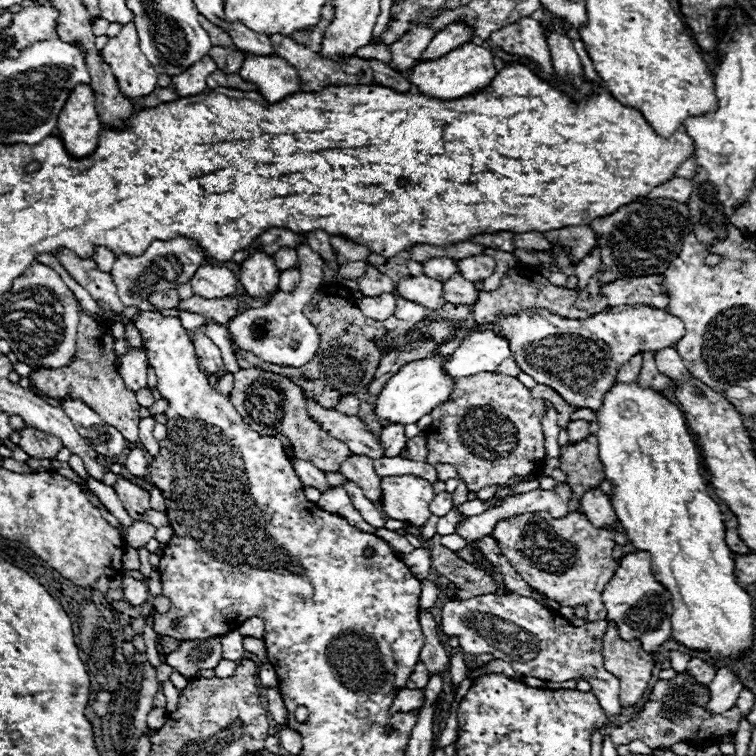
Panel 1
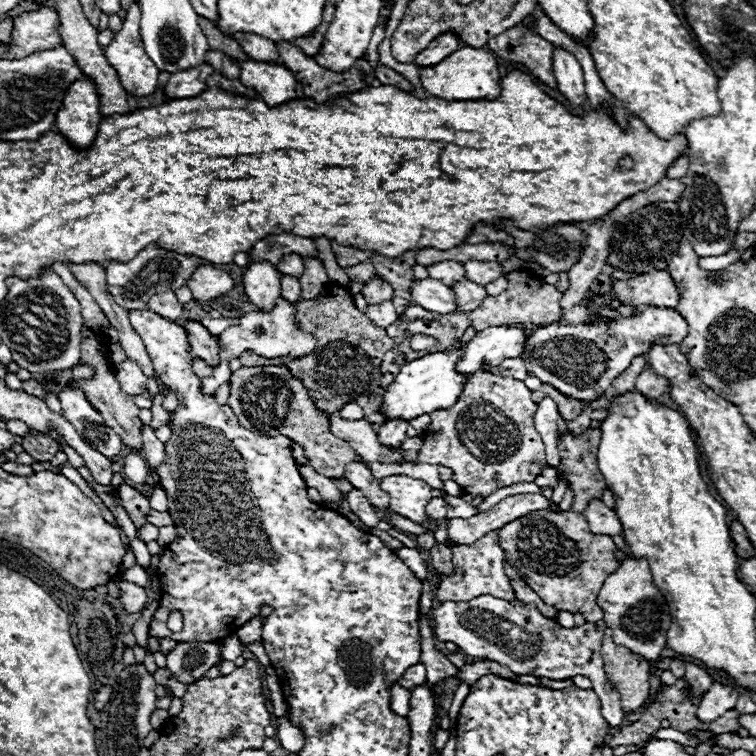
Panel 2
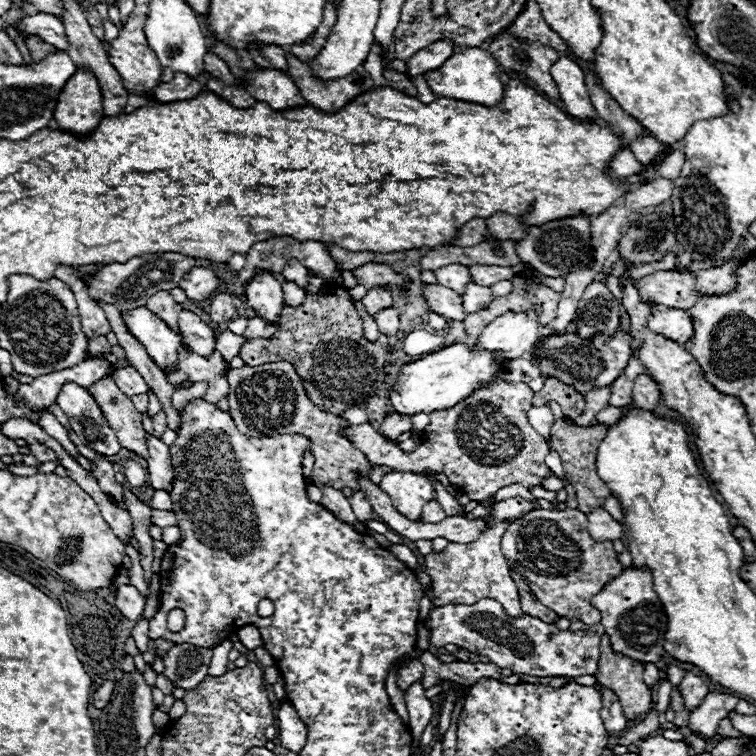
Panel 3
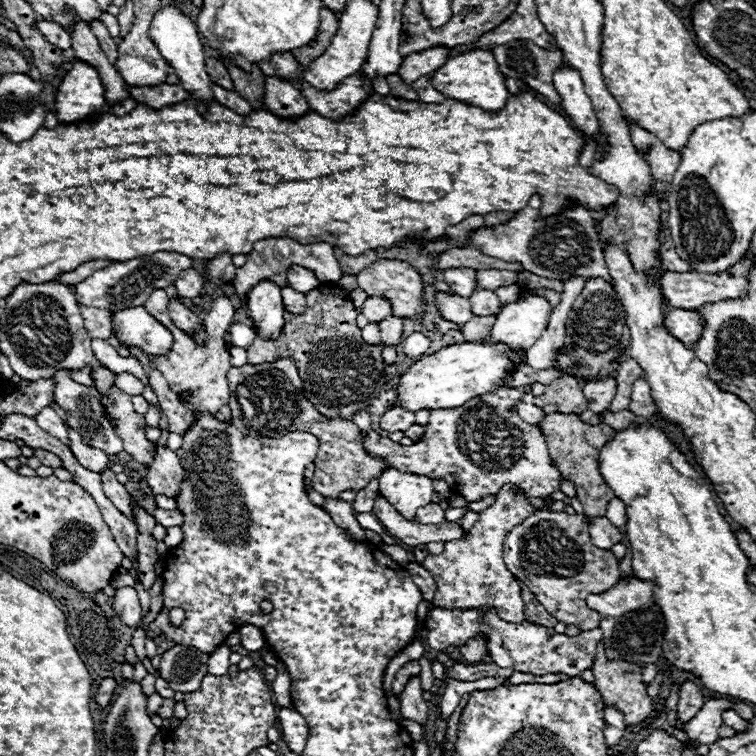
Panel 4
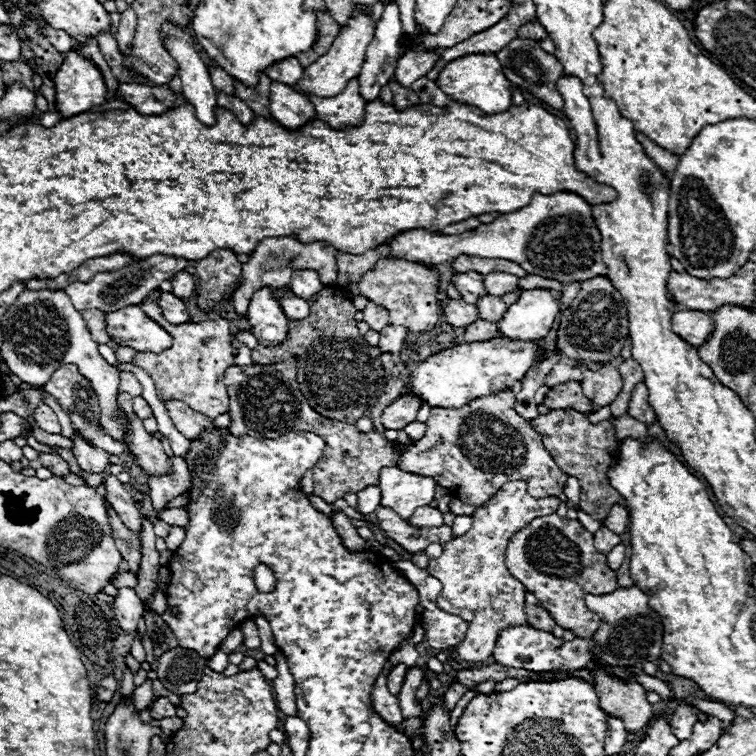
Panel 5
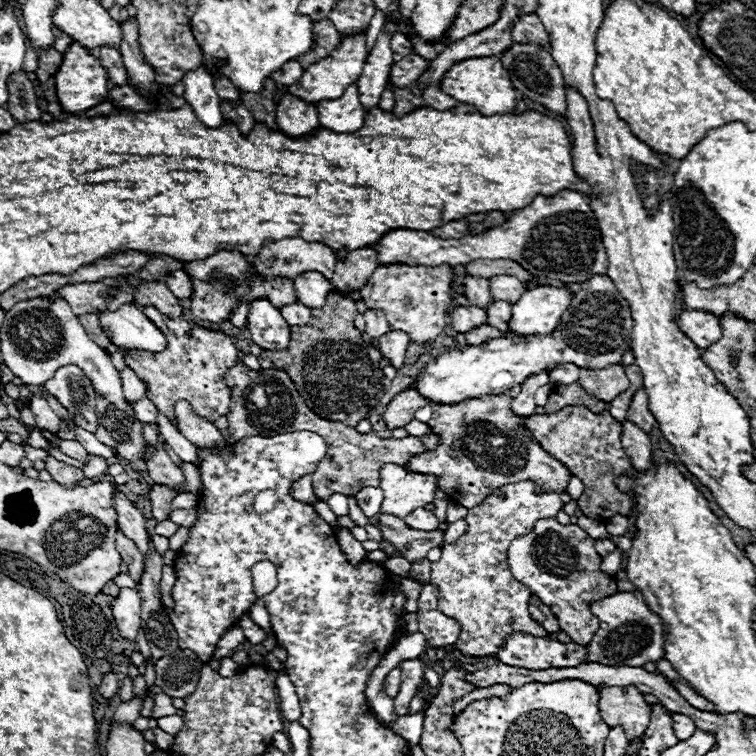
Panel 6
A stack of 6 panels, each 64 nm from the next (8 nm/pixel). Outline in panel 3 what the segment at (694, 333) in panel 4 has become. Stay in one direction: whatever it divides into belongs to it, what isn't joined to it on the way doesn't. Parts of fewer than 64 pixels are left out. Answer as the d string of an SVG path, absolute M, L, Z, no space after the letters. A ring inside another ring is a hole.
M654 306L652 316L648 318L648 328L656 334L668 336L668 340L676 340L678 344L684 344L688 338L692 338L690 316L676 308L660 310L660 306Z

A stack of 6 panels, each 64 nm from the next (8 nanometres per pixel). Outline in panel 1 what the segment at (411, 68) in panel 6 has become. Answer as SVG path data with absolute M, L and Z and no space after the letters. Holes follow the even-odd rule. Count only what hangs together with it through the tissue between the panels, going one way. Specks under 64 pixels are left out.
M456 20L456 22L448 24L448 28L442 28L442 32L438 32L432 38L428 48L420 56L420 60L436 60L436 58L448 54L450 50L454 50L456 46L462 46L462 44L470 42L472 36L474 36L474 28L470 28L462 20Z

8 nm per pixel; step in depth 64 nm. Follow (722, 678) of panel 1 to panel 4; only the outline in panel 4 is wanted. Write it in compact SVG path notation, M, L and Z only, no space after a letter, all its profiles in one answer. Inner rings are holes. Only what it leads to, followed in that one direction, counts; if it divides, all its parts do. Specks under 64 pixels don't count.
M706 698L704 706L686 726L690 738L698 740L700 744L714 744L718 740L718 728L722 726L722 712L730 710L734 702L730 698Z

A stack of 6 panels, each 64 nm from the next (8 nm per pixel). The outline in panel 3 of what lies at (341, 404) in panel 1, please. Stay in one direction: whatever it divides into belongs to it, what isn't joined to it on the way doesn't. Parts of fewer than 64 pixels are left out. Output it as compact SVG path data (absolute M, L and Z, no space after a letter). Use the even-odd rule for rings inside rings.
M352 406L352 408L348 408L348 410L342 414L342 418L348 420L350 424L364 424L364 422L368 422L366 410L360 408L360 406Z

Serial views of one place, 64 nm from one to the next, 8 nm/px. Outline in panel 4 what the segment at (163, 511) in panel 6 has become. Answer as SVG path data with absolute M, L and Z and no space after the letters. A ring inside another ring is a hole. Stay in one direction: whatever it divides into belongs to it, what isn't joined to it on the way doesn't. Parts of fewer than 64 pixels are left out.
M156 444L154 462L148 466L148 474L146 474L146 480L152 492L174 498L180 490L182 478L184 478L184 470L178 464L176 454L170 448Z

